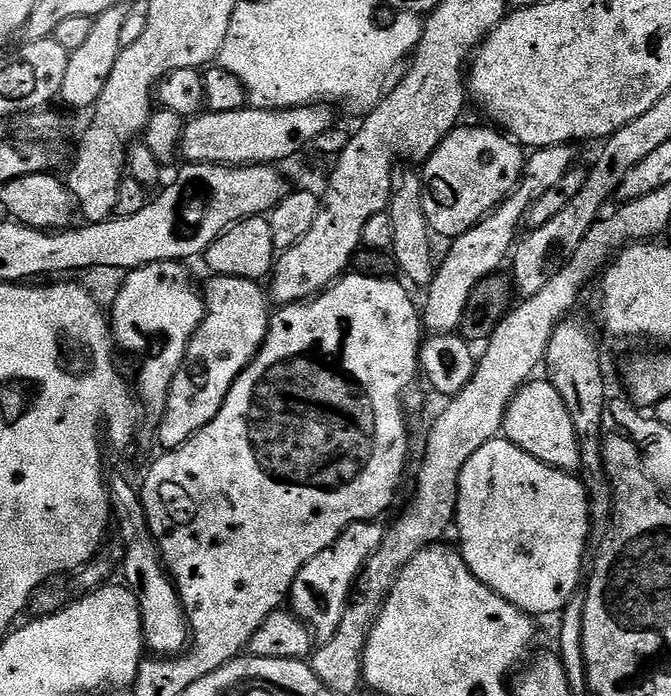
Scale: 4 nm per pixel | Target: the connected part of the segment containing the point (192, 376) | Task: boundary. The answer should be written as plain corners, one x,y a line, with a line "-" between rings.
216,276
206,291
206,311
200,329
188,343
183,369
173,378
168,403
160,420
161,449
182,446
218,414
230,386
254,359
268,333
269,297
255,280

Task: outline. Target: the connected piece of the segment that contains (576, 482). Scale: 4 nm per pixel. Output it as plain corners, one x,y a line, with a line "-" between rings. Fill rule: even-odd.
497,438
486,442
482,450
478,450
466,462
466,466
460,475
460,485
456,488
456,519
455,531
460,531
460,544
458,551
468,563
468,569
474,573
487,588
493,588
500,596
504,596
516,608
521,608
533,618
548,616
553,613
559,614
564,611
566,602
582,584
580,571
584,568
584,551
590,545
590,521
588,519
588,496
580,480
573,473
562,472
559,468
552,468
549,464
543,464
538,458
526,454
518,446
510,441

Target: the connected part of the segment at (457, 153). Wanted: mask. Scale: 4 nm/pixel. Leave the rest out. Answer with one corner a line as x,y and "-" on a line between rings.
458,126
449,136
442,138
434,154
430,154
430,158
422,164
424,172
422,171
420,197
428,219
428,227
437,237
455,238
466,234
479,220
489,216
516,189
524,174
526,152
515,140
495,127
492,127
493,129
464,127

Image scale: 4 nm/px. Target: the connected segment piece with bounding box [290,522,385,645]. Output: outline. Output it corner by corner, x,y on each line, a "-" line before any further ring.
357,522
346,528
331,546
319,552
294,578
290,593
290,608
312,630
317,645
330,642
338,622
342,622
342,610
346,610
352,585
360,579
364,564
380,549
385,529
376,522

